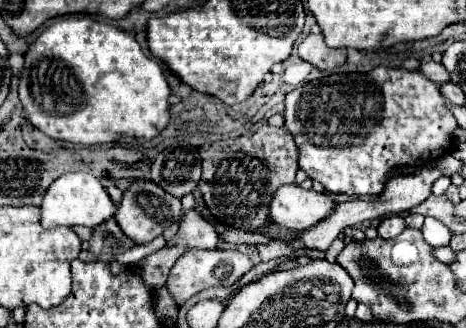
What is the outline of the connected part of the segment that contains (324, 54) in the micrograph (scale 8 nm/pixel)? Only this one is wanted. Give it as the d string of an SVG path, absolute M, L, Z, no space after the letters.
M309 33L299 43L299 57L319 69L333 69L345 63L347 49L331 49L325 45L321 33Z

